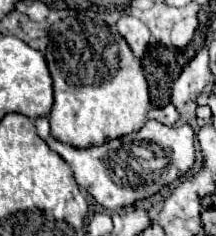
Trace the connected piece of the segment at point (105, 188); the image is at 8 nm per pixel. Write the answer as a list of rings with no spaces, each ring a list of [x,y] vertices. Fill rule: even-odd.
[[[148,121],[140,131],[92,145],[86,149],[72,147],[54,137],[48,137],[48,147],[56,151],[72,169],[76,183],[86,189],[100,205],[114,211],[138,199],[154,195],[164,185],[186,173],[194,165],[194,131],[190,125],[166,127],[158,121]],[[146,145],[156,145],[162,151],[148,151]]]

